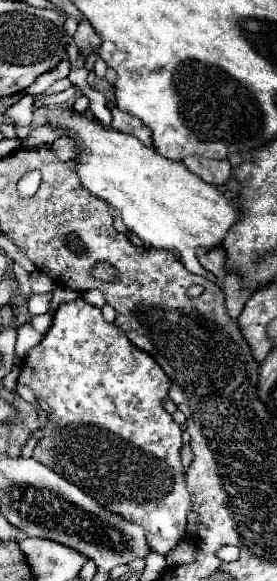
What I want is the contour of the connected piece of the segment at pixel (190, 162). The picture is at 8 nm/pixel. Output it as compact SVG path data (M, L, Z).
M187 157L183 159L183 165L199 175L205 183L222 185L231 177L232 166L227 159L213 160L205 157Z

